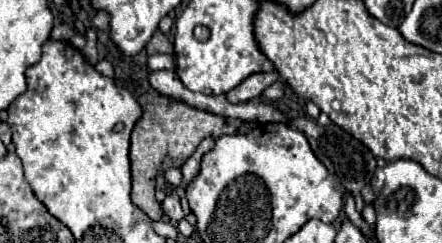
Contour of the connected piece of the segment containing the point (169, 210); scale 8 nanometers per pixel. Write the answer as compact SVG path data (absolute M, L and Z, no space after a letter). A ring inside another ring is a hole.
M169 194L165 200L163 200L163 214L169 218L169 220L173 220L173 222L179 222L179 220L183 220L183 210L181 210L181 204L179 204L179 198L177 198L177 194Z

